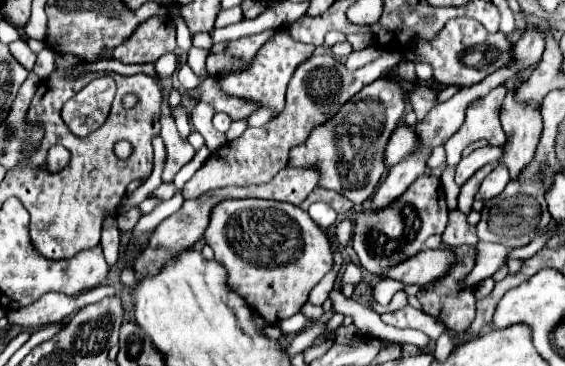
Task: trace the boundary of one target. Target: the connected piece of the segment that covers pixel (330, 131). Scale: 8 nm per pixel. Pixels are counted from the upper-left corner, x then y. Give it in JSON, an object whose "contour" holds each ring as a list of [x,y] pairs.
{"contour":[[[377,79],[371,85],[363,87],[355,97],[351,97],[333,119],[323,125],[313,127],[307,141],[289,151],[289,167],[317,167],[319,169],[319,187],[331,189],[353,201],[355,205],[365,203],[383,171],[385,171],[385,147],[391,133],[403,119],[405,111],[403,89],[395,89],[391,81]]]}

